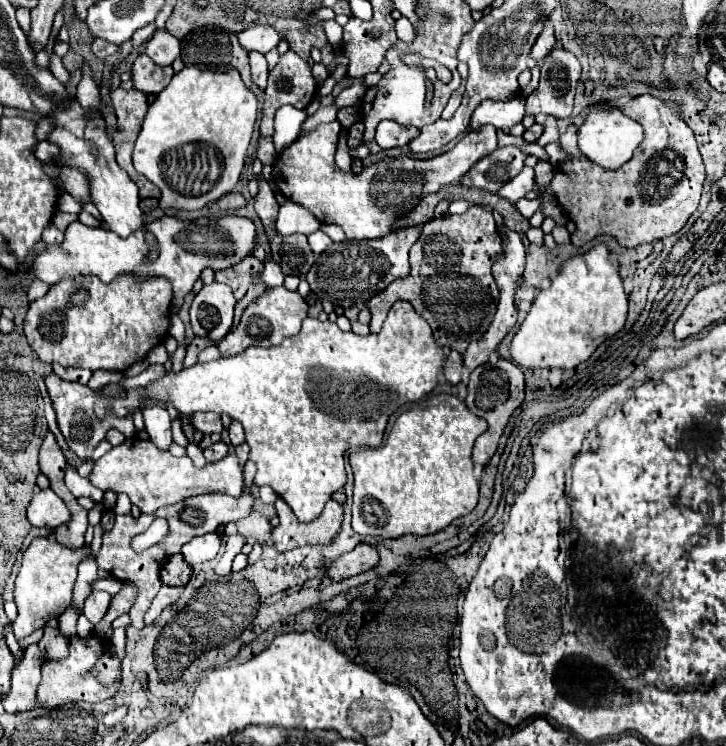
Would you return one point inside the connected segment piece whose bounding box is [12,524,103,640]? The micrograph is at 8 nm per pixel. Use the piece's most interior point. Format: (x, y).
(43, 590)

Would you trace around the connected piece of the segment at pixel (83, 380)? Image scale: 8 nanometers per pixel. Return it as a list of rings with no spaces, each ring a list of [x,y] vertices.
[[[54,364],[54,374],[62,380],[68,380],[68,382],[78,382],[78,384],[88,384],[92,372],[90,370],[84,370],[84,368],[62,368],[60,364]]]

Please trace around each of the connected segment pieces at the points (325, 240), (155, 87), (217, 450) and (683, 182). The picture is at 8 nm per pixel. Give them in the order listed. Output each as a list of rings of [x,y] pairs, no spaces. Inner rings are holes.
[[[316,230],[314,234],[310,234],[310,236],[308,236],[308,242],[310,242],[310,248],[312,248],[316,254],[324,252],[324,250],[332,244],[332,240],[330,240],[322,230]]]
[[[140,54],[132,64],[132,82],[134,90],[146,92],[148,96],[162,92],[174,76],[172,66],[158,66],[146,54]]]
[[[216,442],[216,444],[212,444],[212,446],[208,446],[208,448],[204,450],[206,462],[218,462],[218,460],[222,460],[226,454],[228,454],[228,446],[226,446],[224,442]]]
[[[640,96],[630,100],[622,112],[642,124],[644,140],[634,150],[632,160],[618,170],[604,170],[578,152],[576,124],[568,126],[560,136],[560,146],[568,158],[556,168],[550,186],[554,198],[576,224],[572,232],[572,244],[576,248],[602,234],[618,240],[622,248],[662,240],[668,234],[680,232],[700,202],[706,172],[694,132],[682,120],[676,104]]]

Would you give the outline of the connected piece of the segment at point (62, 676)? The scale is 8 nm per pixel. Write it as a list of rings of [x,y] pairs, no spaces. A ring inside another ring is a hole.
[[[74,636],[74,638],[70,638],[68,658],[58,660],[58,662],[44,662],[42,664],[42,682],[38,684],[38,692],[36,692],[38,700],[44,702],[48,708],[54,708],[54,706],[62,706],[62,704],[68,704],[68,702],[80,702],[80,700],[102,702],[102,700],[114,696],[118,692],[120,682],[106,688],[96,678],[88,676],[88,672],[94,668],[94,664],[98,662],[102,652],[104,652],[104,642],[98,636],[92,636],[92,638]]]

